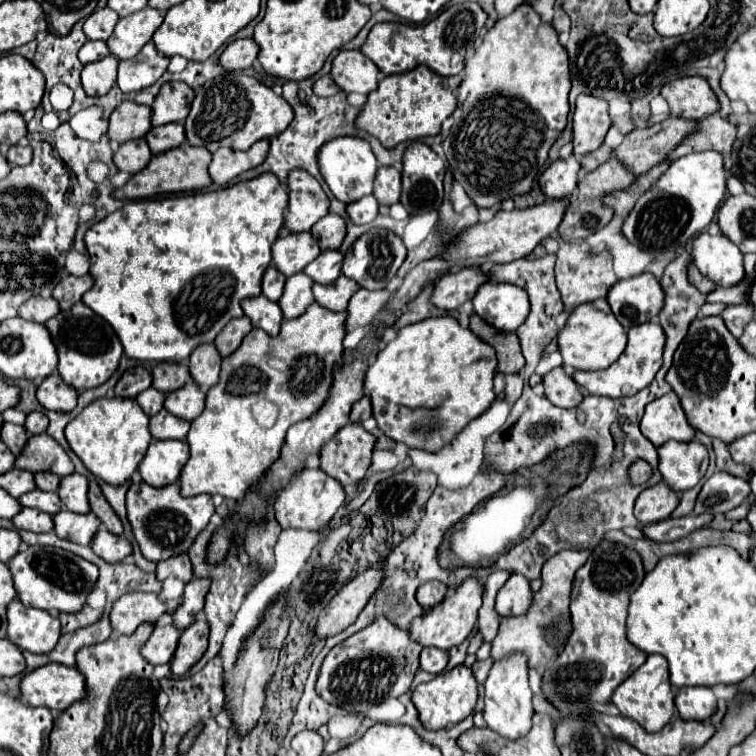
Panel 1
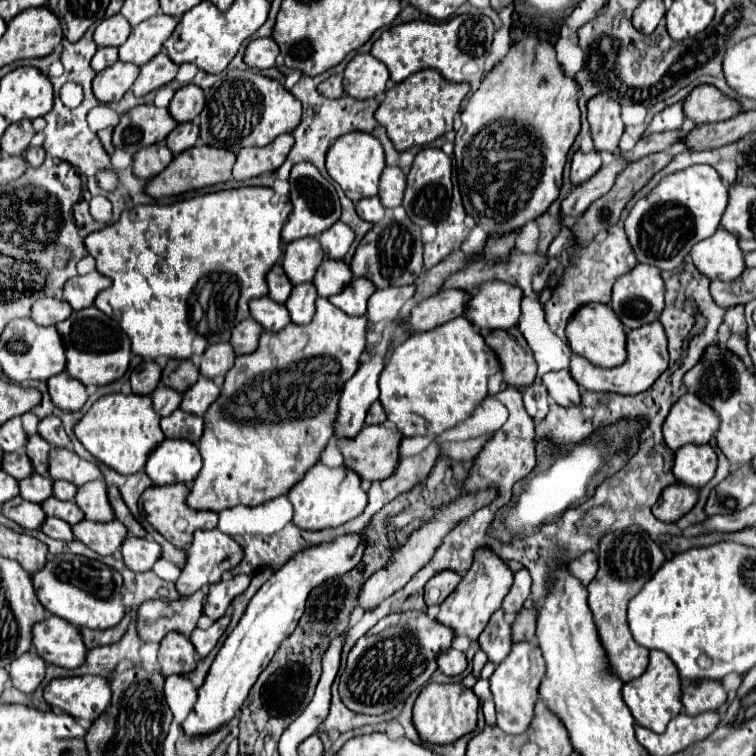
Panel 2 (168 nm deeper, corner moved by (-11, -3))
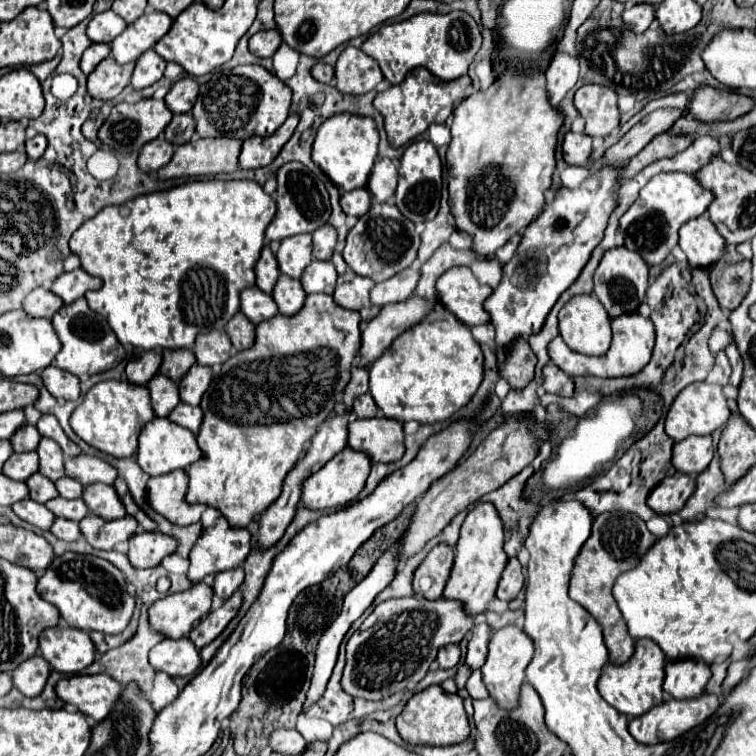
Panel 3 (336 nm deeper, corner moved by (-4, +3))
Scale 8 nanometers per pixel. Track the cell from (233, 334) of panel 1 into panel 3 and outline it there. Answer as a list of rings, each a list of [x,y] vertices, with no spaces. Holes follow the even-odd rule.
[[[237,312],[225,324],[225,332],[235,350],[249,350],[255,342],[255,326],[247,320],[247,316],[243,312]]]

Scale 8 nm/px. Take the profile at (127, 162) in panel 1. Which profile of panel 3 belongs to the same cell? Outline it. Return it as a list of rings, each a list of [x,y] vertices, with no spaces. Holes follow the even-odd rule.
[[[159,136],[153,142],[147,142],[147,146],[143,146],[137,164],[143,172],[151,172],[165,166],[171,160],[171,156],[173,156],[173,146],[165,142],[163,136]]]

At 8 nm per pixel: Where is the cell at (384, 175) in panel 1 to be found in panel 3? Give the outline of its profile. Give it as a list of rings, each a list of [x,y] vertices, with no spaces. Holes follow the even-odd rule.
[[[381,158],[375,162],[371,176],[369,176],[369,184],[367,190],[373,196],[373,202],[387,202],[393,198],[395,188],[397,188],[397,168],[389,158]]]

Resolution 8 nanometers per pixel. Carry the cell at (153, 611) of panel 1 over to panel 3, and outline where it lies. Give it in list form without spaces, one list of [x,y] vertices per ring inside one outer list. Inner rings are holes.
[[[199,582],[185,592],[169,594],[149,606],[149,624],[155,632],[167,638],[181,638],[189,634],[197,620],[209,614],[213,590]]]

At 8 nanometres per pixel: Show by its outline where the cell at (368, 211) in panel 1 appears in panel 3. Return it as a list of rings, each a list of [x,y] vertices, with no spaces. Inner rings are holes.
[[[357,188],[351,192],[345,192],[341,196],[341,208],[347,216],[363,216],[371,208],[371,194],[367,188]]]

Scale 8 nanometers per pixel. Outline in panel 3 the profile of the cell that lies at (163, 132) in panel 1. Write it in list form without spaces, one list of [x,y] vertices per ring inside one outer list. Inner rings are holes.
[[[189,112],[175,114],[165,128],[165,140],[171,142],[173,146],[187,144],[193,138],[193,134],[195,134],[195,126],[193,126],[193,116]]]

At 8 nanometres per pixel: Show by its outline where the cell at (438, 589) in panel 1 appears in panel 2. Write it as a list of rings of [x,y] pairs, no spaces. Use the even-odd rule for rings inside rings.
[[[452,570],[438,572],[438,574],[432,576],[432,580],[428,582],[428,586],[426,586],[426,594],[434,594],[432,602],[440,604],[440,602],[444,602],[444,600],[452,594],[452,590],[458,586],[460,578],[462,578],[462,576],[460,576],[458,572],[452,572]]]

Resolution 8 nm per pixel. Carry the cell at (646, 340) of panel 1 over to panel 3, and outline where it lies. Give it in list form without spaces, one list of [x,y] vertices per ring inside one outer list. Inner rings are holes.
[[[623,314],[621,318],[613,320],[613,344],[607,354],[603,356],[583,356],[573,352],[559,336],[549,344],[551,360],[569,376],[599,376],[599,378],[621,378],[621,376],[635,376],[639,374],[651,360],[655,346],[655,328],[649,318],[641,314]]]

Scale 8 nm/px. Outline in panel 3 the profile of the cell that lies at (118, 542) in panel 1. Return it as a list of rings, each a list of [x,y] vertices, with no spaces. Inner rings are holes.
[[[137,532],[129,538],[129,562],[135,568],[153,568],[175,550],[175,540],[161,532]]]

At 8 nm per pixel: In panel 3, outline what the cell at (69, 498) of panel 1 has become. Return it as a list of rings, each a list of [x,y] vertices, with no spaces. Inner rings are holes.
[[[89,484],[83,488],[83,502],[89,506],[89,512],[95,516],[101,516],[105,520],[115,520],[125,516],[125,508],[109,484]]]

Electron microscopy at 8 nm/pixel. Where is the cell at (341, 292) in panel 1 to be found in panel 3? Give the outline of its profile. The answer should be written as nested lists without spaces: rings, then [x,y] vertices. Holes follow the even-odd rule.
[[[347,270],[343,276],[337,280],[337,288],[333,292],[333,300],[347,308],[347,310],[361,310],[371,306],[369,302],[369,290],[375,286],[371,278],[363,278],[355,274],[353,270]]]

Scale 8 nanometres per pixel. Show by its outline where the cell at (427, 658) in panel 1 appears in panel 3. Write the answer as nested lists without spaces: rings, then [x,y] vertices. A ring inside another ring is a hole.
[[[457,644],[443,646],[437,654],[437,662],[441,668],[455,668],[459,664],[459,658],[461,658],[461,652],[459,652]]]

